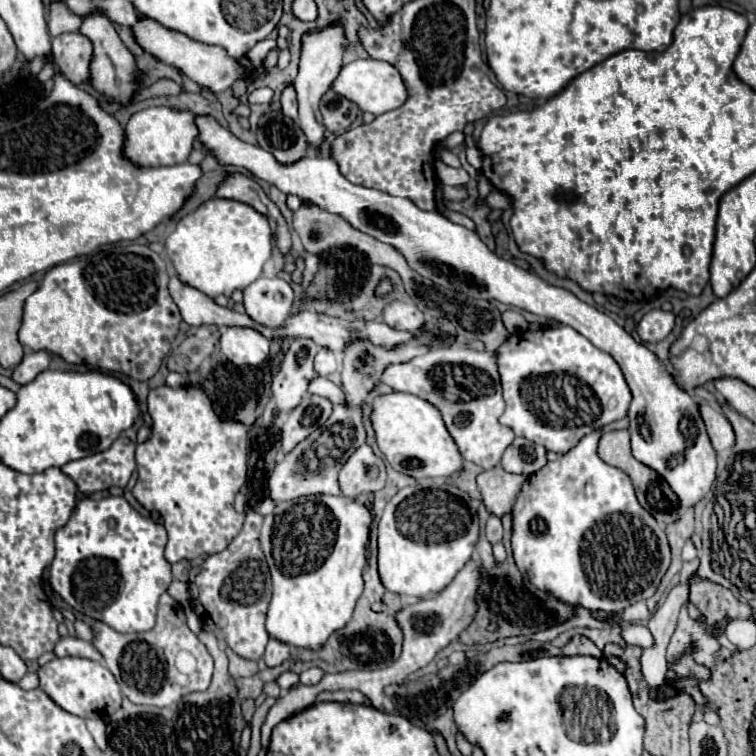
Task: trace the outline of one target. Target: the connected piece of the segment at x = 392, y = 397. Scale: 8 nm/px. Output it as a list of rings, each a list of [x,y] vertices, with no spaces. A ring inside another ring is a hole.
[[[393,392],[373,398],[373,428],[377,444],[391,468],[415,480],[421,478],[451,478],[463,470],[463,456],[449,436],[439,408],[413,394]]]

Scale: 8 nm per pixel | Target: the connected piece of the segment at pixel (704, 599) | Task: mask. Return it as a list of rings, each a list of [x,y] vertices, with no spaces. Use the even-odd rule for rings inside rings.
[[[695,582],[691,586],[689,600],[699,608],[707,626],[715,626],[721,620],[731,620],[733,616],[753,616],[753,608],[739,602],[727,588],[711,582]]]

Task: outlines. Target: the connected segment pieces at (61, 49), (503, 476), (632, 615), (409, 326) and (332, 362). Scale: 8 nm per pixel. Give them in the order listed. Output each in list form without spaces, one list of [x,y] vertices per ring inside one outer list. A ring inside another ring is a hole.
[[[65,32],[53,38],[53,60],[57,68],[73,84],[89,84],[89,64],[93,60],[93,44],[79,32]]]
[[[495,466],[491,470],[485,470],[477,476],[477,486],[483,494],[483,502],[489,512],[503,516],[509,514],[513,508],[513,502],[521,490],[521,484],[525,482],[525,476],[509,474],[501,466]]]
[[[637,602],[637,604],[631,604],[627,610],[625,610],[625,620],[633,622],[633,620],[645,620],[649,618],[651,612],[647,610],[647,604],[645,602]]]
[[[395,300],[383,308],[383,322],[397,330],[415,332],[423,326],[423,314],[415,304]]]
[[[321,348],[319,354],[317,354],[317,360],[315,360],[315,370],[321,374],[321,376],[327,376],[331,372],[337,370],[337,358],[333,352],[329,352],[329,348]]]

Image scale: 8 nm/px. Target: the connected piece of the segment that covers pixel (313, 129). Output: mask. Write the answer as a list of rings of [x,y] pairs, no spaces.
[[[333,24],[331,28],[327,28],[323,32],[303,36],[303,54],[301,54],[301,62],[299,62],[299,74],[297,74],[293,86],[297,92],[297,100],[299,100],[299,126],[301,126],[303,134],[307,136],[307,142],[313,144],[315,148],[321,148],[321,144],[327,138],[325,136],[327,128],[323,124],[319,102],[321,102],[323,94],[329,92],[333,80],[339,76],[339,70],[343,64],[341,62],[343,52],[345,52],[345,34],[339,24]]]

